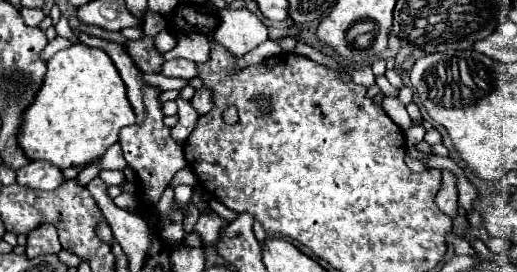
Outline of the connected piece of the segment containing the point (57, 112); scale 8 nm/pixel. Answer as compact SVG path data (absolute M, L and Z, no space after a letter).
M83 43L59 51L47 61L47 75L33 105L23 113L19 145L35 161L43 159L59 169L87 165L101 157L119 137L119 131L135 123L125 83L111 57Z

